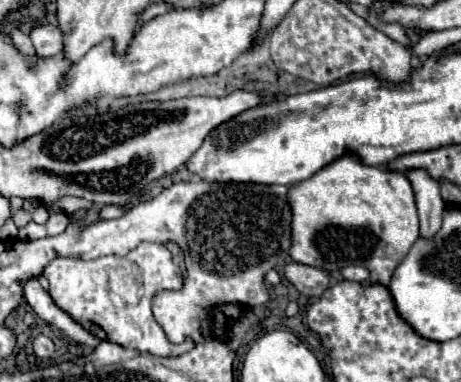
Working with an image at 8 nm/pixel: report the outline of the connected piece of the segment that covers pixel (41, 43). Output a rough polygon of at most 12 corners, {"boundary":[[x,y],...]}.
{"boundary":[[56,26],[32,28],[36,54],[40,58],[62,52],[62,40]]}

